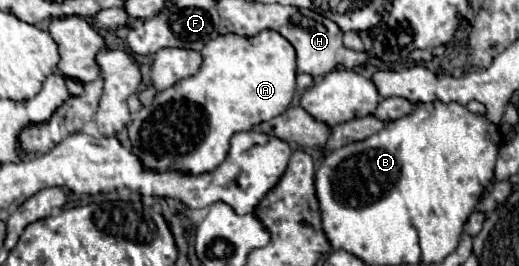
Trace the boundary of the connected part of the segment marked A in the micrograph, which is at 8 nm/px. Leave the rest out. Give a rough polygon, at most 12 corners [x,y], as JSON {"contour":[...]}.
{"contour":[[218,35],[128,127],[148,169],[200,175],[282,115],[296,51]]}

